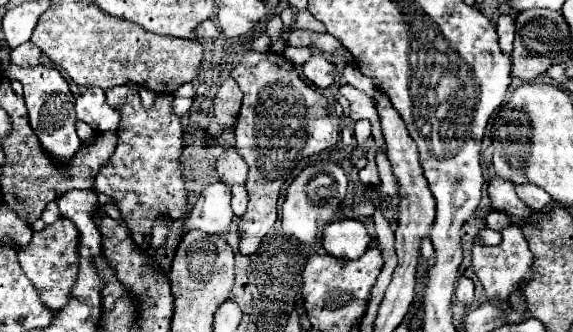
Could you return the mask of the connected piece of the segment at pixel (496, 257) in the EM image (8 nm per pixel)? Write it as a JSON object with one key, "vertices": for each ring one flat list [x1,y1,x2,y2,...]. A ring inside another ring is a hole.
{"vertices":[[508,225,502,231,502,243,496,245,496,247,482,245,482,243,472,247,472,269,476,271,478,279,482,281,488,299,492,299,496,295,508,299,512,289,528,283,530,277,534,277,532,262,533,254,530,251,530,247,528,247,528,241,524,239,524,235,522,235,518,225]]}

